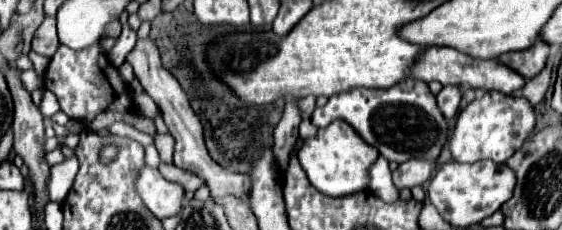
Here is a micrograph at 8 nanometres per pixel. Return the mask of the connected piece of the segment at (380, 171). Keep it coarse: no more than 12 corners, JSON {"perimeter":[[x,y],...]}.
{"perimeter":[[389,163],[371,167],[371,191],[387,203],[399,201]]}

